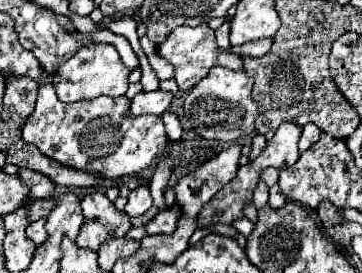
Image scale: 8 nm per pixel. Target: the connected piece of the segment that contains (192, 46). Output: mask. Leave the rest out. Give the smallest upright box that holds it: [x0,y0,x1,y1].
[157,24,243,90]

